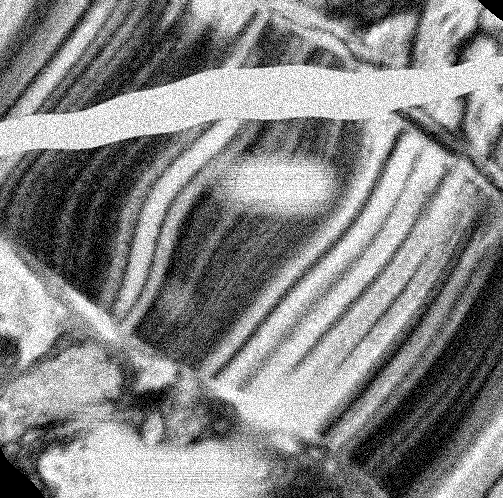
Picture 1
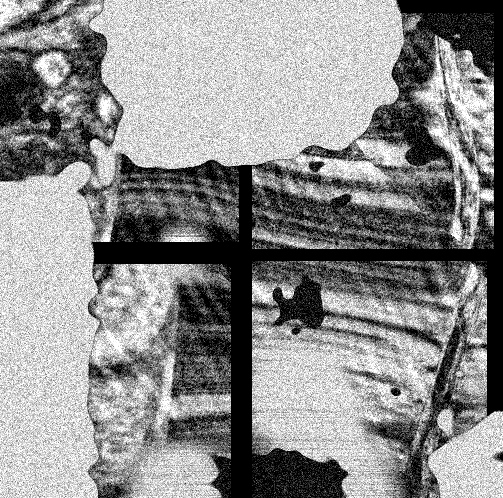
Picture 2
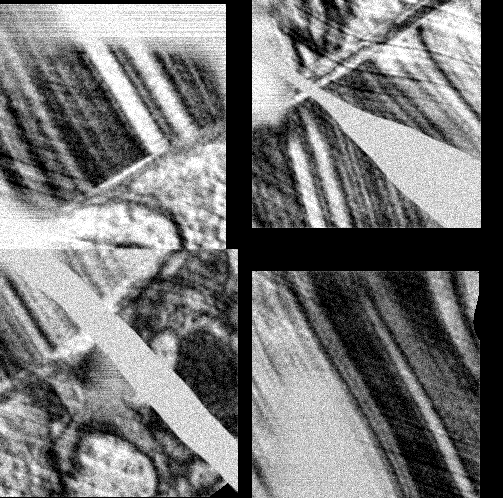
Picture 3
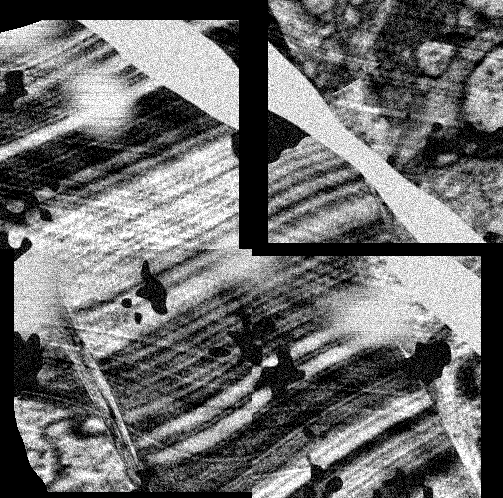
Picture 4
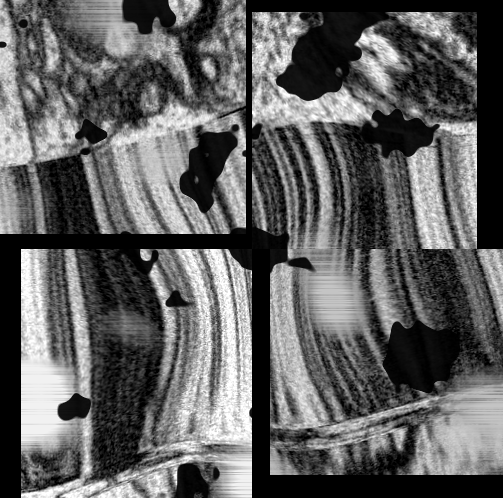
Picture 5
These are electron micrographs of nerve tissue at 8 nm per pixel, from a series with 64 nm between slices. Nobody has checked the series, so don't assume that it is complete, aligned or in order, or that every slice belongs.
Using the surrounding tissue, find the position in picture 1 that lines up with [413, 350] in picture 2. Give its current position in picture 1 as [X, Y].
[399, 161]

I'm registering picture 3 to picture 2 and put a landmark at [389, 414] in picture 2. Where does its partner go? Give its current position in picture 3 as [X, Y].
[274, 290]

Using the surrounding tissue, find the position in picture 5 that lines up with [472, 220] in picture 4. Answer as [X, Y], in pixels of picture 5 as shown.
[256, 83]

